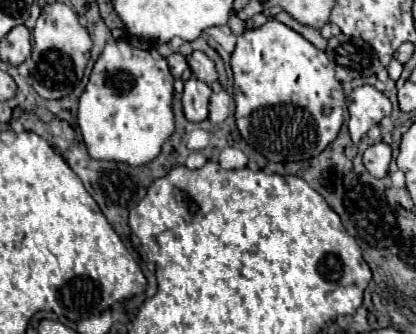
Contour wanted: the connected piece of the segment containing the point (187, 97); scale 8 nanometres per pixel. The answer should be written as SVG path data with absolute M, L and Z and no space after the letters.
M188 79L184 83L184 93L182 93L182 105L184 105L184 115L188 121L204 121L208 119L208 101L210 101L212 89L198 81L198 79Z

